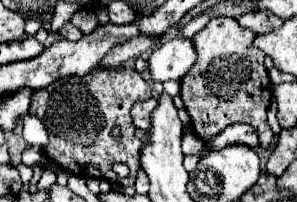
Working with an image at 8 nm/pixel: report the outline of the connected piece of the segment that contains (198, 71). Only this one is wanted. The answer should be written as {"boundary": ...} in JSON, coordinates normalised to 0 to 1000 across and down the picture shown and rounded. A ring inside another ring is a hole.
{"boundary":[[[727,84],[714,94],[673,163],[660,163],[646,183],[646,213],[660,233],[667,292],[646,322],[646,342],[613,381],[613,450],[606,480],[626,520],[626,550],[640,569],[646,599],[646,649],[687,688],[707,698],[721,668],[734,668],[734,649],[761,639],[768,619],[788,609],[835,609],[848,619],[862,649],[875,649],[875,718],[902,728],[923,658],[896,599],[896,550],[902,520],[916,500],[916,441],[909,441],[909,371],[889,332],[889,272],[882,252],[869,252],[862,233],[848,233],[848,203],[862,193],[855,153],[842,153],[835,134],[815,134],[808,114],[795,114],[795,94],[774,84]]]}

